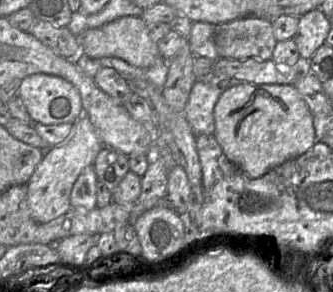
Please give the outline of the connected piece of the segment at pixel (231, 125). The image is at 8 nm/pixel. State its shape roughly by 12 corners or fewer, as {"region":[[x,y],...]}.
{"region":[[239,82],[213,136],[257,179],[317,143],[293,84]]}

